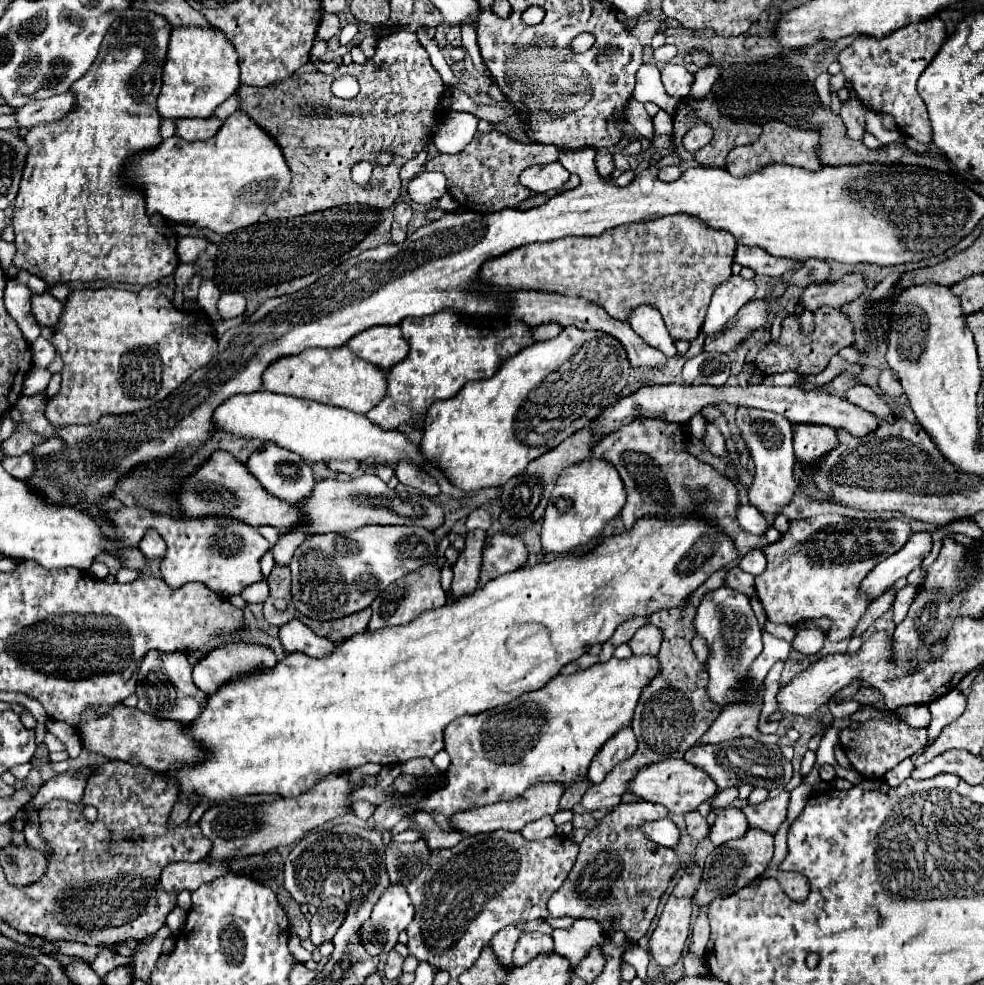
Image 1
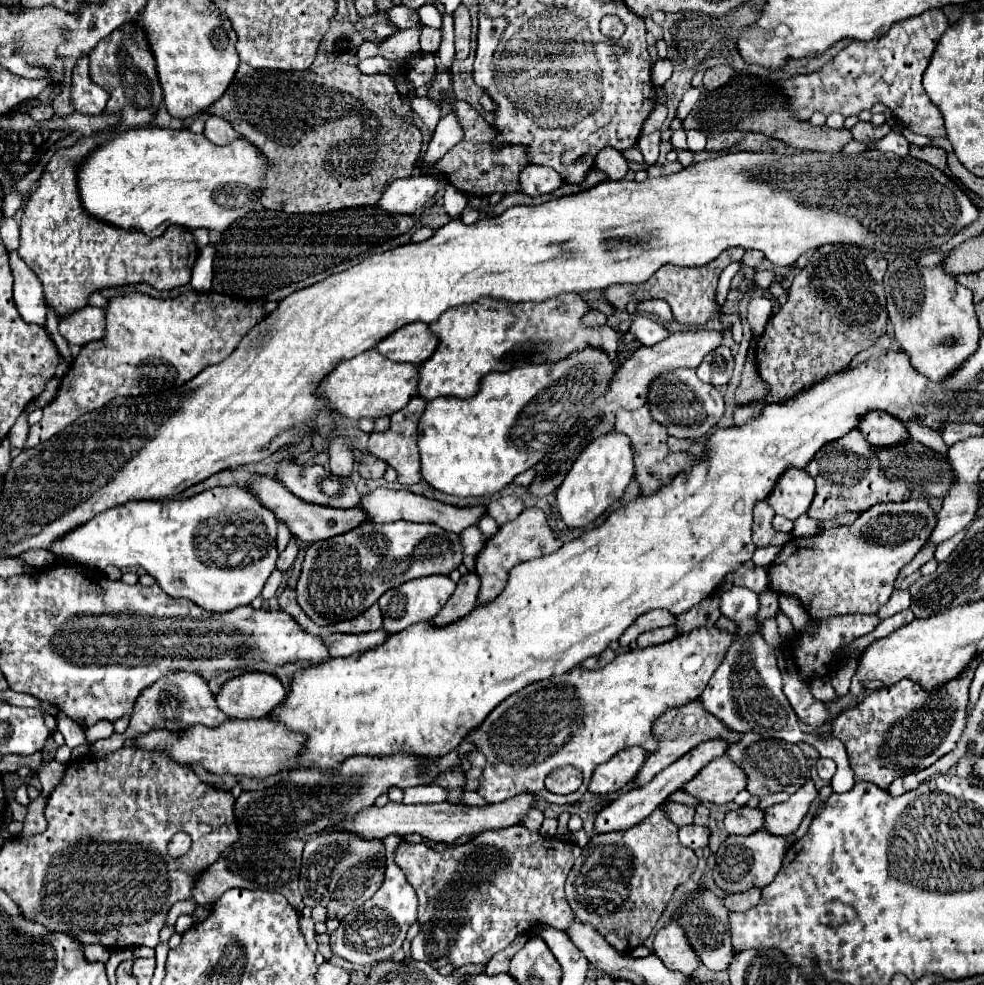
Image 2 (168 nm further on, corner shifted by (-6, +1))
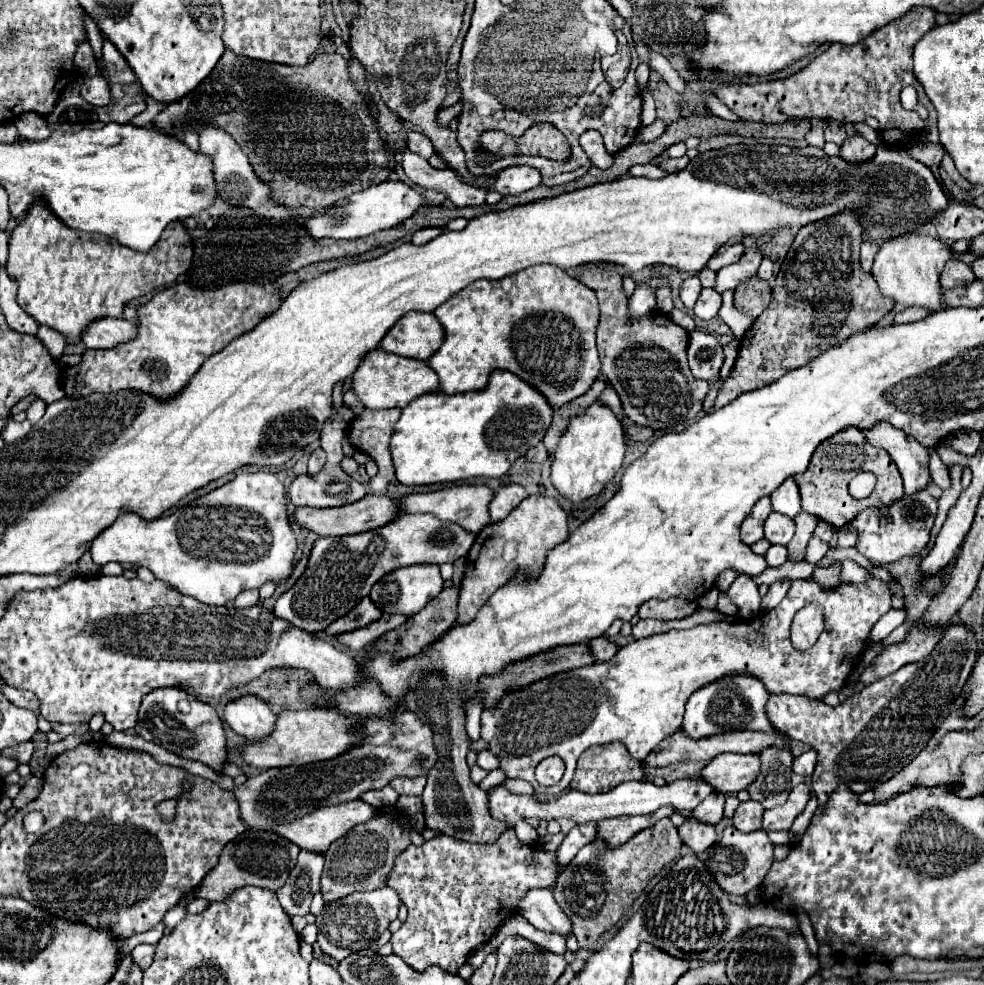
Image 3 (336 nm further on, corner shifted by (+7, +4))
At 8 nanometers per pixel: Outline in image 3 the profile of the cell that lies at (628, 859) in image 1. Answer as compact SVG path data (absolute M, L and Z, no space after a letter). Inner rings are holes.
M662 818L654 828L640 830L618 848L610 848L606 840L586 844L572 864L558 874L554 884L554 898L572 920L580 948L594 948L606 932L614 932L628 916L632 904L646 892L650 880L680 858L680 848L682 840L670 818Z

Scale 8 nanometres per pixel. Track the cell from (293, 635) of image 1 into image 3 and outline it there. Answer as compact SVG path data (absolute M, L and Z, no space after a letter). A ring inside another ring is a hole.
M390 614L390 616L382 616L380 620L360 628L360 630L352 630L352 632L344 632L338 638L338 644L344 646L346 650L364 650L368 648L370 644L374 644L380 636L384 636L386 632L398 628L402 622L406 620L406 616L400 616L400 614Z

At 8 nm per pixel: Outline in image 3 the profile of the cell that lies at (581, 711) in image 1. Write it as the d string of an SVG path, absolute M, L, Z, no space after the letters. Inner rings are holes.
M874 578L868 584L840 584L832 590L822 590L812 580L794 580L790 584L788 594L784 600L772 610L762 612L756 618L750 618L746 622L710 622L700 624L690 630L668 630L664 634L654 634L650 638L634 640L630 644L624 644L614 658L600 664L590 664L584 668L558 672L556 676L536 680L520 690L506 692L498 706L484 708L482 712L482 740L488 742L488 750L500 760L500 770L506 774L506 778L520 778L534 786L536 794L560 794L568 788L572 782L572 774L576 770L576 762L582 756L584 750L590 746L604 746L610 742L622 742L626 744L628 752L636 760L644 760L666 736L670 736L674 730L680 728L682 716L684 716L684 704L688 696L726 676L726 674L752 674L758 676L770 694L802 694L808 698L820 700L830 690L840 690L844 686L844 680L848 672L852 670L852 664L864 650L864 640L870 632L870 628L876 624L876 620L886 614L892 606L892 592L890 588ZM808 604L820 604L824 608L826 620L824 620L824 632L820 634L818 642L808 650L796 650L790 642L790 622L798 610L802 610ZM548 756L560 756L566 762L566 770L570 772L570 780L562 780L556 786L540 786L534 778L534 768L540 760Z

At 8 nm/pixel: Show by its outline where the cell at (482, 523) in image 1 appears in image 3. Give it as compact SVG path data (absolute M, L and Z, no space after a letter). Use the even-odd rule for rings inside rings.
M504 486L502 490L498 490L496 494L494 494L494 498L492 498L492 502L490 502L490 506L488 506L488 512L490 512L490 520L492 522L500 522L500 520L504 520L506 516L508 516L508 512L512 510L512 508L516 508L524 498L526 498L528 494L526 494L526 490L522 488L522 486Z

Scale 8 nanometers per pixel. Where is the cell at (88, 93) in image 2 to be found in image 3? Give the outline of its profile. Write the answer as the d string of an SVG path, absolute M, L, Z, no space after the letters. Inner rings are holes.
M102 76L86 78L82 84L82 98L94 106L106 106L110 102L110 86Z

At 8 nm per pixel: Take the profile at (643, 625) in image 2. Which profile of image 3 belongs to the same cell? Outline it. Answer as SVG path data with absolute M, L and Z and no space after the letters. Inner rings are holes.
M668 598L668 600L648 600L640 606L638 616L640 618L654 618L654 620L676 620L690 616L698 604L694 600L680 600L680 598Z

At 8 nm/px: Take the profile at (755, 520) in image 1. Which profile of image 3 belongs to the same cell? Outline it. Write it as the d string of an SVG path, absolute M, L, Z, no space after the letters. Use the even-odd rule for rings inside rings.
M772 512L768 518L766 518L766 524L764 524L764 538L770 540L772 544L782 544L786 546L794 536L794 520L784 516L784 514L778 514L778 512Z

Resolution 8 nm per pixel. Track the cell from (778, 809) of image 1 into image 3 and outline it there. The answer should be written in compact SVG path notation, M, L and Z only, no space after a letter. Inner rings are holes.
M806 784L794 786L790 796L788 796L788 800L784 804L774 806L774 808L764 812L762 828L766 832L772 832L772 830L790 830L794 818L804 810L808 798L810 798L810 790L806 788Z

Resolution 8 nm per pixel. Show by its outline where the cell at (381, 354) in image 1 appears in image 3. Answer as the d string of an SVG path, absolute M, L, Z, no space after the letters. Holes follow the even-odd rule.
M410 312L402 316L382 338L380 348L406 358L428 360L444 340L442 324L430 312Z

